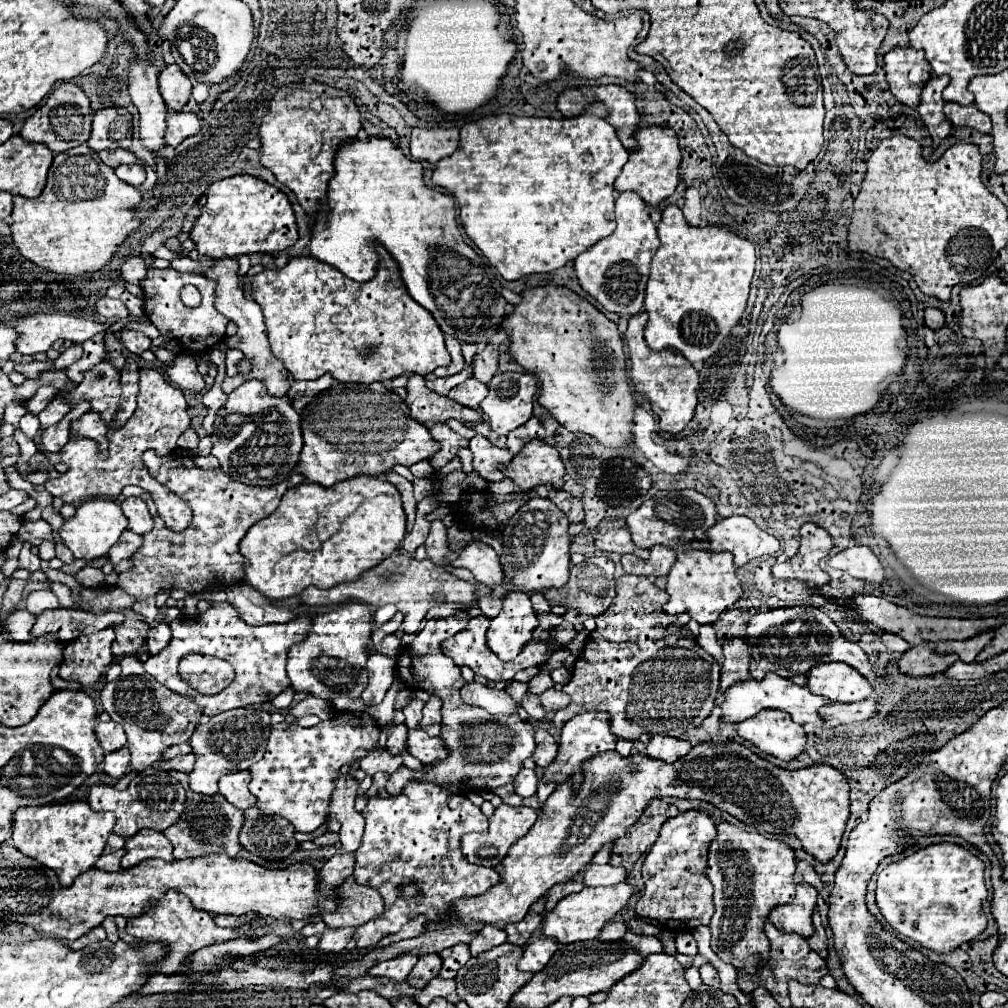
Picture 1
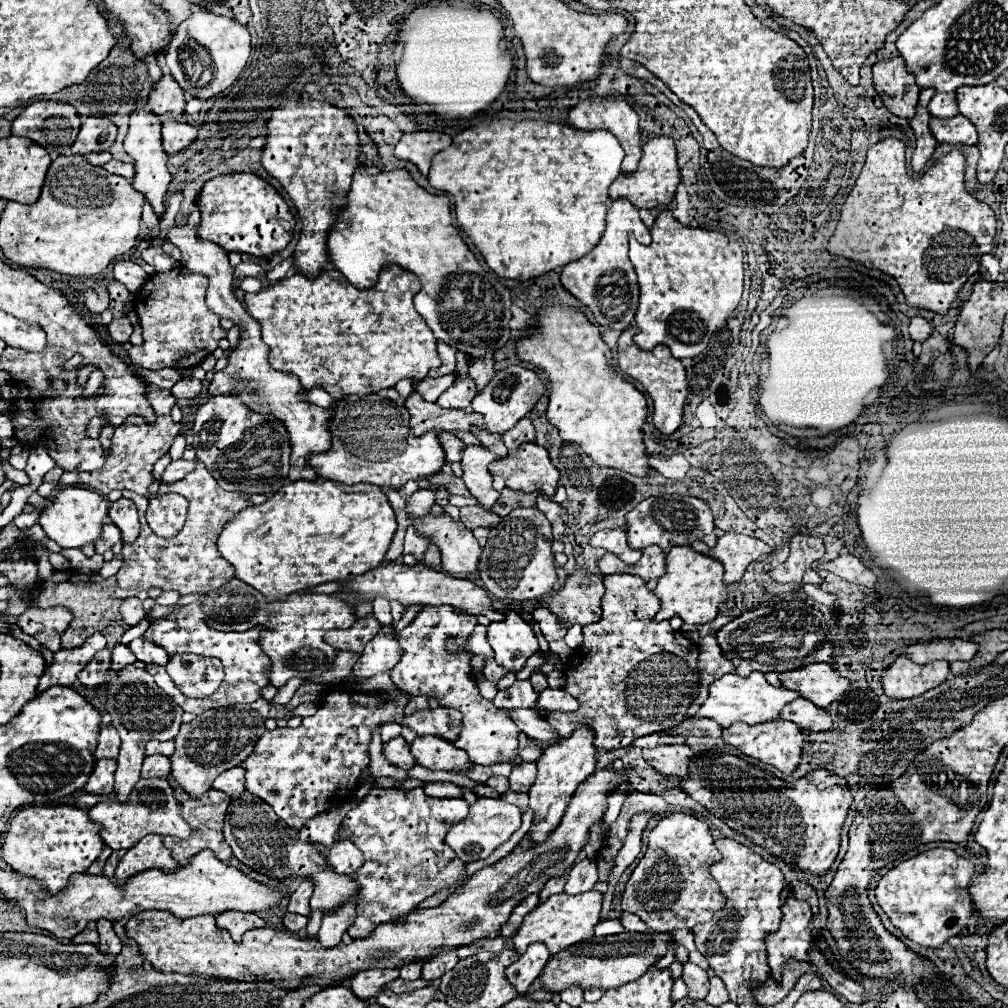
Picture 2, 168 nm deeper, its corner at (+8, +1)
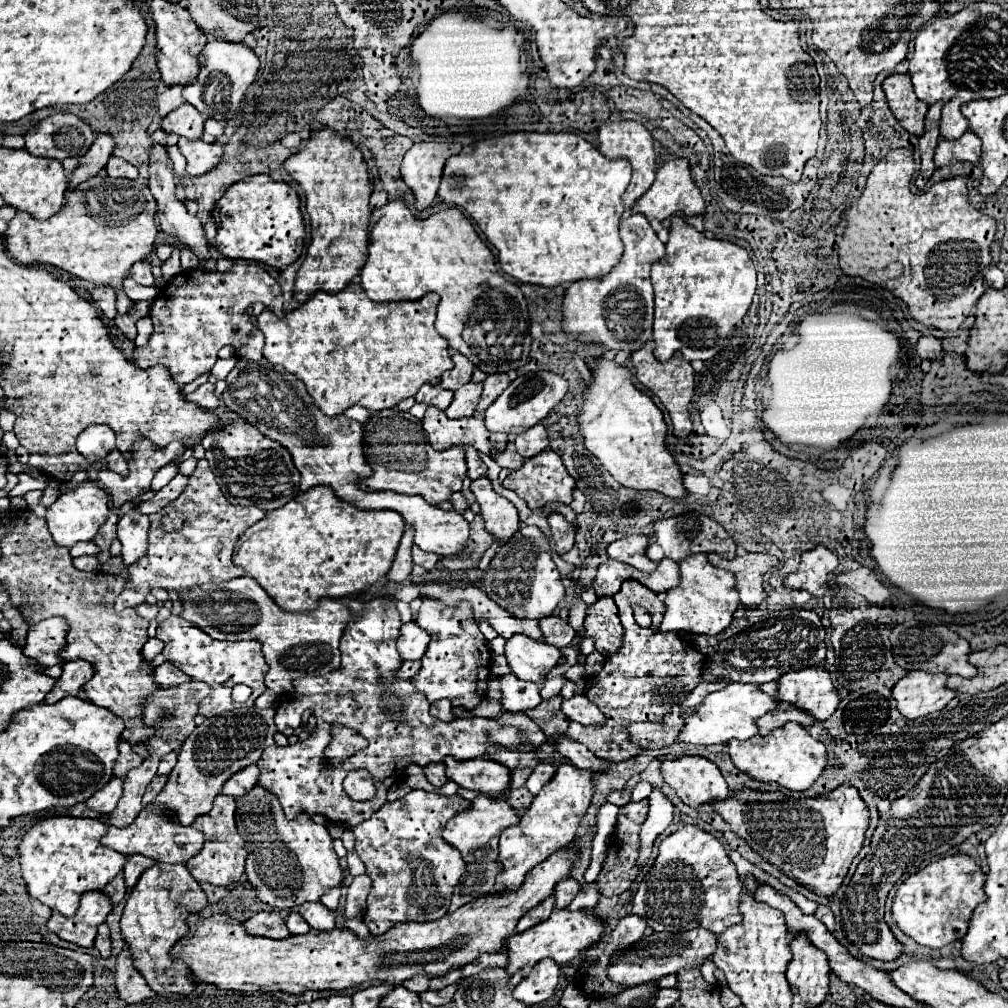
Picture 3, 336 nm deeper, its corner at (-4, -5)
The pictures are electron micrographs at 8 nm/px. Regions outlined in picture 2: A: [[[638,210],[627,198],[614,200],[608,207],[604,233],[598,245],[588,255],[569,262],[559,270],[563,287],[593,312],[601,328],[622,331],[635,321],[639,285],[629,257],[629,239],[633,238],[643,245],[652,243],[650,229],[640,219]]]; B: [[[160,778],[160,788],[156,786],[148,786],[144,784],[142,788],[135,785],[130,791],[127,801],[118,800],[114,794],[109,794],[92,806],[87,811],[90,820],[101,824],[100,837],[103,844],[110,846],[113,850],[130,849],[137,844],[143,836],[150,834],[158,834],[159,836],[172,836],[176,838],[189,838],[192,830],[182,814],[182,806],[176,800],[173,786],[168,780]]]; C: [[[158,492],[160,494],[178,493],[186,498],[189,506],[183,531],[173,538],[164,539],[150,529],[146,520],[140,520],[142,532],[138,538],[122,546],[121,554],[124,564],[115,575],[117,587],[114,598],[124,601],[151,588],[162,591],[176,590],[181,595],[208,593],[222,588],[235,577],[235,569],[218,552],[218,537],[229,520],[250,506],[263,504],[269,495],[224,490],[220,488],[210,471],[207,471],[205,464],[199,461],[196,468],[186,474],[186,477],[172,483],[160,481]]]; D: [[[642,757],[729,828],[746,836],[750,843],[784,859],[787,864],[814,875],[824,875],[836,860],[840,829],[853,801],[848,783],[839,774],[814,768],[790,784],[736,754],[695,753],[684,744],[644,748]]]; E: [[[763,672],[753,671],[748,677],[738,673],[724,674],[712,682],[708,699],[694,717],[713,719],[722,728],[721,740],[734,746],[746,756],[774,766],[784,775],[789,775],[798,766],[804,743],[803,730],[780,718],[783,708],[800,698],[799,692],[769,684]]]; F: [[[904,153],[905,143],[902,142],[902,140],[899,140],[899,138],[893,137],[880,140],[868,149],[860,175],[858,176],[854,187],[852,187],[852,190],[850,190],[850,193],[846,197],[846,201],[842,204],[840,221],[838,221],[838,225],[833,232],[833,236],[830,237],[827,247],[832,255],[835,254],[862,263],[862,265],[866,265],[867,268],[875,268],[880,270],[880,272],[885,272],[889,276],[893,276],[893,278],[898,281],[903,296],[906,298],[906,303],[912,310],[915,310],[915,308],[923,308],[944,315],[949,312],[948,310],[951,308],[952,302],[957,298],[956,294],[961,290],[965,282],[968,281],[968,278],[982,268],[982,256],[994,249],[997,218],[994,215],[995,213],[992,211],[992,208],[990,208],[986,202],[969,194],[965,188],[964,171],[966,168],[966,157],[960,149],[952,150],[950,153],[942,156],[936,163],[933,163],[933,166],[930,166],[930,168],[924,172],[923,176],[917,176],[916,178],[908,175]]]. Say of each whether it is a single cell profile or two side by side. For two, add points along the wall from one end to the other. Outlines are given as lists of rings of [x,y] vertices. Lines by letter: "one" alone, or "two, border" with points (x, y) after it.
A: one
B: one
C: one
D: two, border (695, 753), (688, 761), (687, 776), (680, 777), (675, 781)
E: two, border (779, 717), (752, 725), (741, 721), (734, 722), (722, 729)
F: one

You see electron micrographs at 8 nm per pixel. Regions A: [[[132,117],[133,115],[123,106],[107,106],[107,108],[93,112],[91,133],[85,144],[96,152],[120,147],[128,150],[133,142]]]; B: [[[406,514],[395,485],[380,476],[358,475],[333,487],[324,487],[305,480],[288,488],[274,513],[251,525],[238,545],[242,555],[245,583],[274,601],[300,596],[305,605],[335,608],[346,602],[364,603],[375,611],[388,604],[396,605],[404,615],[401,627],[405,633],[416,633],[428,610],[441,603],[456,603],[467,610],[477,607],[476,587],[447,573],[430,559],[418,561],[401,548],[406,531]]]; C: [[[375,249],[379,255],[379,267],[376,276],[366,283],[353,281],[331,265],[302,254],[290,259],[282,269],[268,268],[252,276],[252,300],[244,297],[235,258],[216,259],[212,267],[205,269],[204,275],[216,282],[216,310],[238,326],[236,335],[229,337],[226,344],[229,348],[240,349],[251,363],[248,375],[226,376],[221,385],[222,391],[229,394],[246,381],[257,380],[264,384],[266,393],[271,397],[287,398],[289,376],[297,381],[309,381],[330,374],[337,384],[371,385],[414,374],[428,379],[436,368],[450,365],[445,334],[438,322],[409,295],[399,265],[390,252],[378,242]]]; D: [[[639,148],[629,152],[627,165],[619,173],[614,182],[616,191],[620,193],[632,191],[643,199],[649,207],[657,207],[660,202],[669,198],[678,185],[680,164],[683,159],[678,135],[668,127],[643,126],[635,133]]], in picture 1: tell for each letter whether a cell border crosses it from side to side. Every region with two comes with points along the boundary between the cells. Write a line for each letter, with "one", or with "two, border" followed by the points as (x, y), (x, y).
A: one
B: two, border (400, 547), (354, 580), (339, 582), (325, 589), (310, 585), (299, 595)
C: two, border (252, 300), (261, 309), (270, 350), (285, 367), (289, 375)
D: one

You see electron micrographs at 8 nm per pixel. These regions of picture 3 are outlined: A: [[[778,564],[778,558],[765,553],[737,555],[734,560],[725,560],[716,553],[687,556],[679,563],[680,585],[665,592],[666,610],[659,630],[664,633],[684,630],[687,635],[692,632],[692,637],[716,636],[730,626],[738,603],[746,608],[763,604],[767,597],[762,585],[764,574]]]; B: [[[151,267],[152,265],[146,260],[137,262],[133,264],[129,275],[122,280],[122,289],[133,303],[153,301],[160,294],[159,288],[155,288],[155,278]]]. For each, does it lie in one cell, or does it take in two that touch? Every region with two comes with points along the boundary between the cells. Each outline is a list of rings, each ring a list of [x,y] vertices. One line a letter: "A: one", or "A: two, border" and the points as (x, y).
A: two, border (707, 555), (707, 559), (713, 565), (727, 569), (733, 575), (739, 602)
B: two, border (128, 275), (140, 284), (154, 286)

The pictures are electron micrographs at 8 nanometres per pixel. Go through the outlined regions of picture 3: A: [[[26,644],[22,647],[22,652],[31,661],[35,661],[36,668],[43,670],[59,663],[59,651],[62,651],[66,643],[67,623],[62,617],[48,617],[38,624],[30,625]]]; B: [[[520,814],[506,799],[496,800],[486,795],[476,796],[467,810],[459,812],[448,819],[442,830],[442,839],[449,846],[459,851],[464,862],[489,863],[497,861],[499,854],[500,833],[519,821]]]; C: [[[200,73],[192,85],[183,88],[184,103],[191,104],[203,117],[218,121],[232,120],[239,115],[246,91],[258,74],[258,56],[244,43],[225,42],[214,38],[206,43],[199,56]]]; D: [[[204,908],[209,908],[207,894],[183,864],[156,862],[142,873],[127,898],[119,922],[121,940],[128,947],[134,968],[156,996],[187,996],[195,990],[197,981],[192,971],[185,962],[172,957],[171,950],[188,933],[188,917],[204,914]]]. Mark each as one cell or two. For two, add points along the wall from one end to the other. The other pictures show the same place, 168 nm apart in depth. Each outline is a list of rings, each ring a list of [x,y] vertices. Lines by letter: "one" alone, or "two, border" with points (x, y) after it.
A: one
B: one
C: one
D: one

